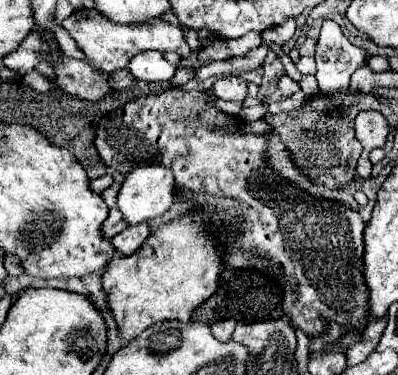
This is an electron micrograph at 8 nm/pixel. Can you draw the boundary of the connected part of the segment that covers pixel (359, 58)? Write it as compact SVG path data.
M326 19L322 23L320 39L316 43L316 79L318 87L324 93L346 91L350 83L346 77L352 75L360 65L366 63L366 51L352 45L338 23Z

